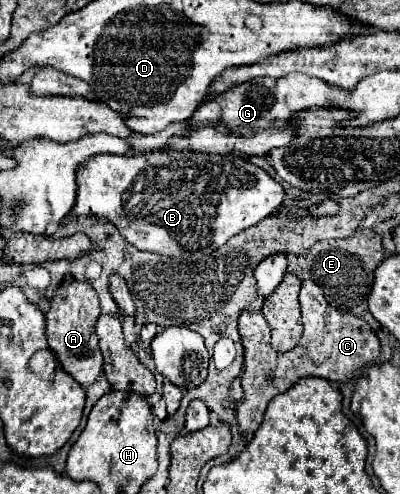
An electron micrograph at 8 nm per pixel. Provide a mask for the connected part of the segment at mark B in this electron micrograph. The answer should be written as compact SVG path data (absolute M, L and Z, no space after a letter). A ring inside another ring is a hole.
M148 151L148 155L136 153L136 155L124 155L124 157L120 157L120 155L96 155L96 157L90 157L84 165L78 167L76 185L78 185L76 201L74 201L72 211L70 211L72 217L88 215L88 217L98 217L98 219L108 219L110 223L116 225L120 235L130 245L134 245L136 249L150 251L150 253L160 253L160 255L166 255L166 257L184 257L184 259L190 259L190 261L196 261L196 259L202 259L202 257L214 253L230 237L238 235L240 231L244 231L244 229L248 229L248 227L252 227L256 223L260 223L262 219L272 215L284 203L284 187L278 181L274 181L264 169L252 165L248 159L242 159L240 155L234 155L234 153L232 155L210 155L210 153L192 153L192 151L168 151L168 153Z

